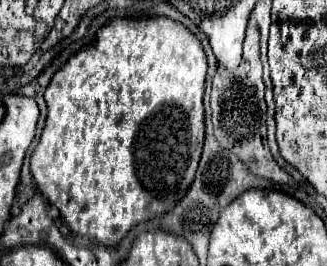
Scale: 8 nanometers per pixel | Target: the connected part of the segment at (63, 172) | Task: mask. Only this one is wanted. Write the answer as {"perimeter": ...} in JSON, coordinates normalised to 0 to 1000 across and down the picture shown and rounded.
{"perimeter":[[[456,64],[456,71],[346,71],[333,94],[297,117],[291,162],[266,169],[242,199],[229,199],[156,297],[138,380],[144,380],[144,455],[125,500],[125,530],[95,583],[95,658],[119,703],[119,726],[144,741],[156,771],[168,771],[205,846],[242,876],[315,914],[327,929],[352,929],[382,876],[419,838],[462,823],[474,808],[498,808],[523,793],[547,748],[578,711],[590,658],[609,613],[609,523],[627,492],[627,425],[621,425],[621,342],[627,342],[627,274],[633,274],[633,214],[615,154],[554,86],[517,64]]]}

